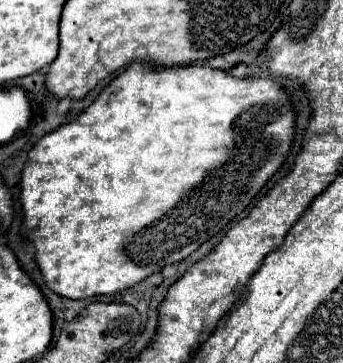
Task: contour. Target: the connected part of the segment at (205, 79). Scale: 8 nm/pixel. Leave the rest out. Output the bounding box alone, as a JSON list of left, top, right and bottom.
[20,63,294,299]

